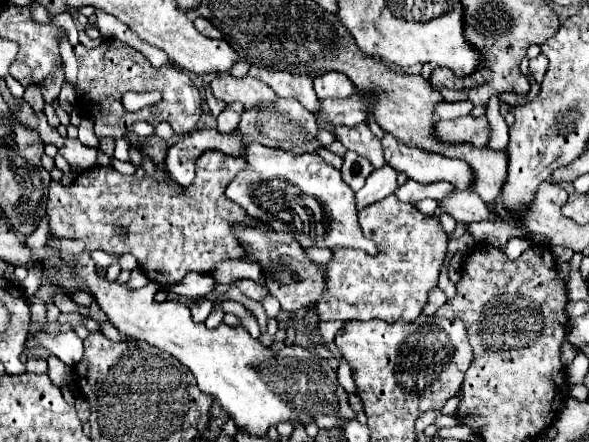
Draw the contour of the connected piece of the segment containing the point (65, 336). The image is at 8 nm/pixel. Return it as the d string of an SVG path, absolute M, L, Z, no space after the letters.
M38 331L34 335L28 335L26 349L36 349L36 347L48 349L52 355L56 355L60 361L64 361L70 367L74 367L84 355L82 339L74 331L70 331L70 333Z

